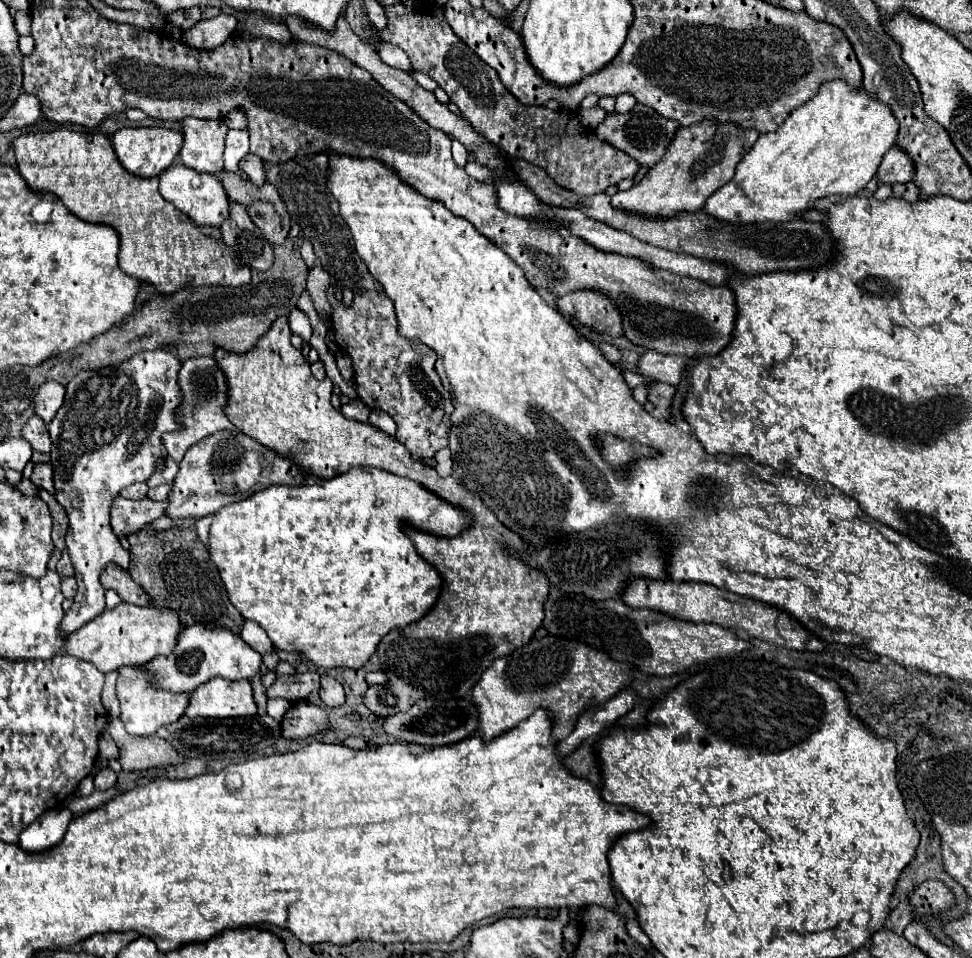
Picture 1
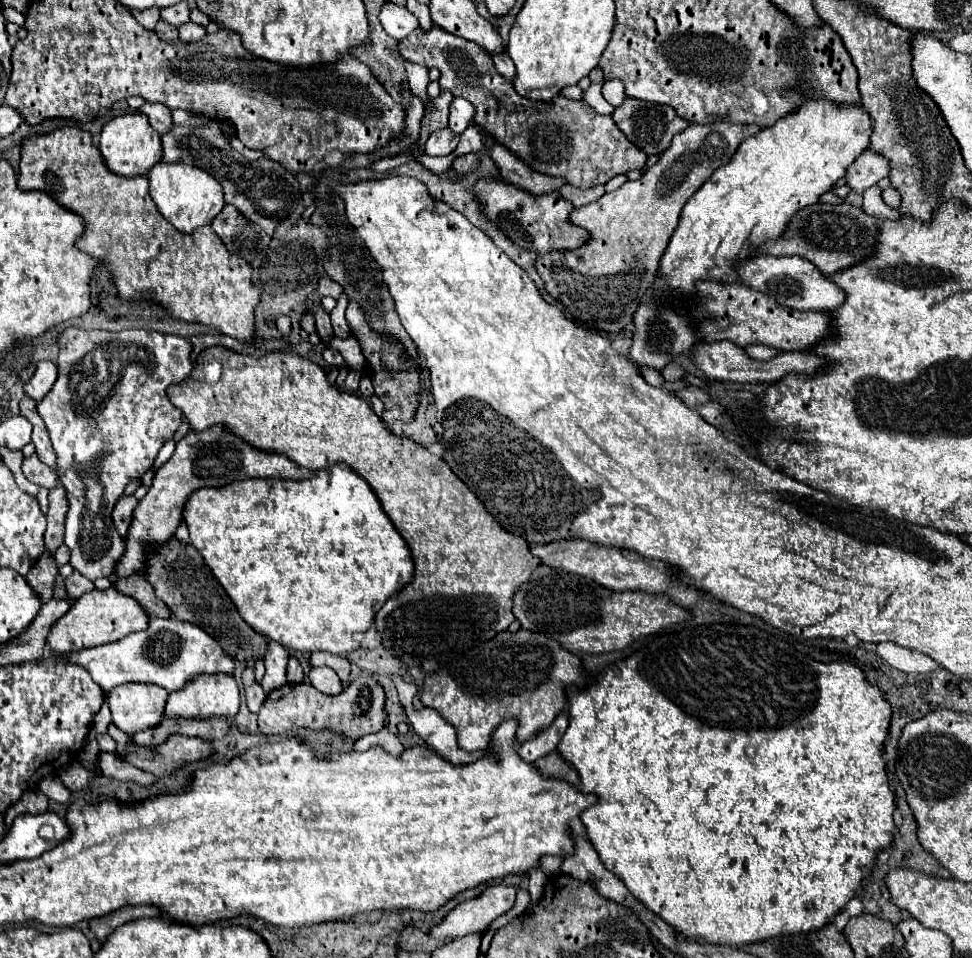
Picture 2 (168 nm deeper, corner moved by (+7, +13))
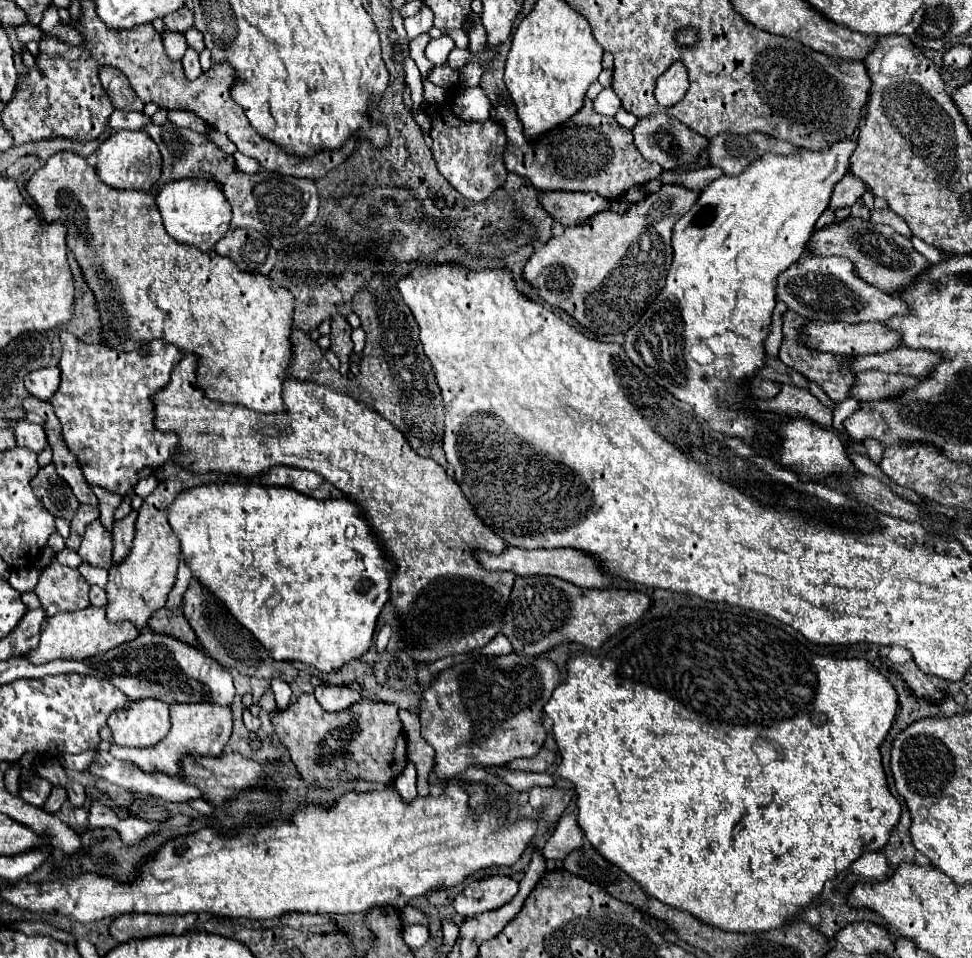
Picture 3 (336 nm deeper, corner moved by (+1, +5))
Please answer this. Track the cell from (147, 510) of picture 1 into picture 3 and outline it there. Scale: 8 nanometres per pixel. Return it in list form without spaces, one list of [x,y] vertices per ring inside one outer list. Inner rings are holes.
[[[131,511],[127,517],[115,521],[113,525],[113,565],[121,563],[131,551],[131,543],[135,537],[135,519],[137,511]]]

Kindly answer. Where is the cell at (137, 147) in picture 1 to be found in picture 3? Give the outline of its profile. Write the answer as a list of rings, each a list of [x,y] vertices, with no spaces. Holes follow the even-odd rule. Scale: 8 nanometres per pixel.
[[[115,131],[97,149],[97,175],[115,189],[147,191],[161,177],[161,155],[155,141],[145,131]]]

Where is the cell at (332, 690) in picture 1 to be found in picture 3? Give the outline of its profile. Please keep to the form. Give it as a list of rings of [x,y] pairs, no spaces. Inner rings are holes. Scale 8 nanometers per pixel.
[[[329,685],[329,687],[317,687],[315,699],[319,701],[319,705],[325,711],[345,711],[353,703],[359,703],[361,695],[359,695],[359,691],[355,691],[351,687]]]

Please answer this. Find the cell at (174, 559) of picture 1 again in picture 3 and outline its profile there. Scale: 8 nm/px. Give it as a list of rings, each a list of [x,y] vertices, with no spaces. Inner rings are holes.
[[[191,579],[189,589],[183,595],[183,615],[187,617],[207,655],[213,657],[217,663],[221,663],[225,669],[237,669],[243,675],[267,681],[281,679],[285,683],[293,683],[295,677],[299,675],[299,671],[291,663],[273,661],[269,653],[263,649],[263,645],[243,625],[239,625],[237,619],[225,609],[225,605],[215,595],[211,595],[197,579]]]

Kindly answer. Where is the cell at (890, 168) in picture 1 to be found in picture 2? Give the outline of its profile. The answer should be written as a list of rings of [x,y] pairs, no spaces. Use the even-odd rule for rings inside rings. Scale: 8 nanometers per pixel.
[[[865,151],[859,155],[853,165],[847,169],[847,185],[855,191],[865,191],[867,187],[875,185],[879,179],[889,175],[889,159],[877,155],[875,151]]]

